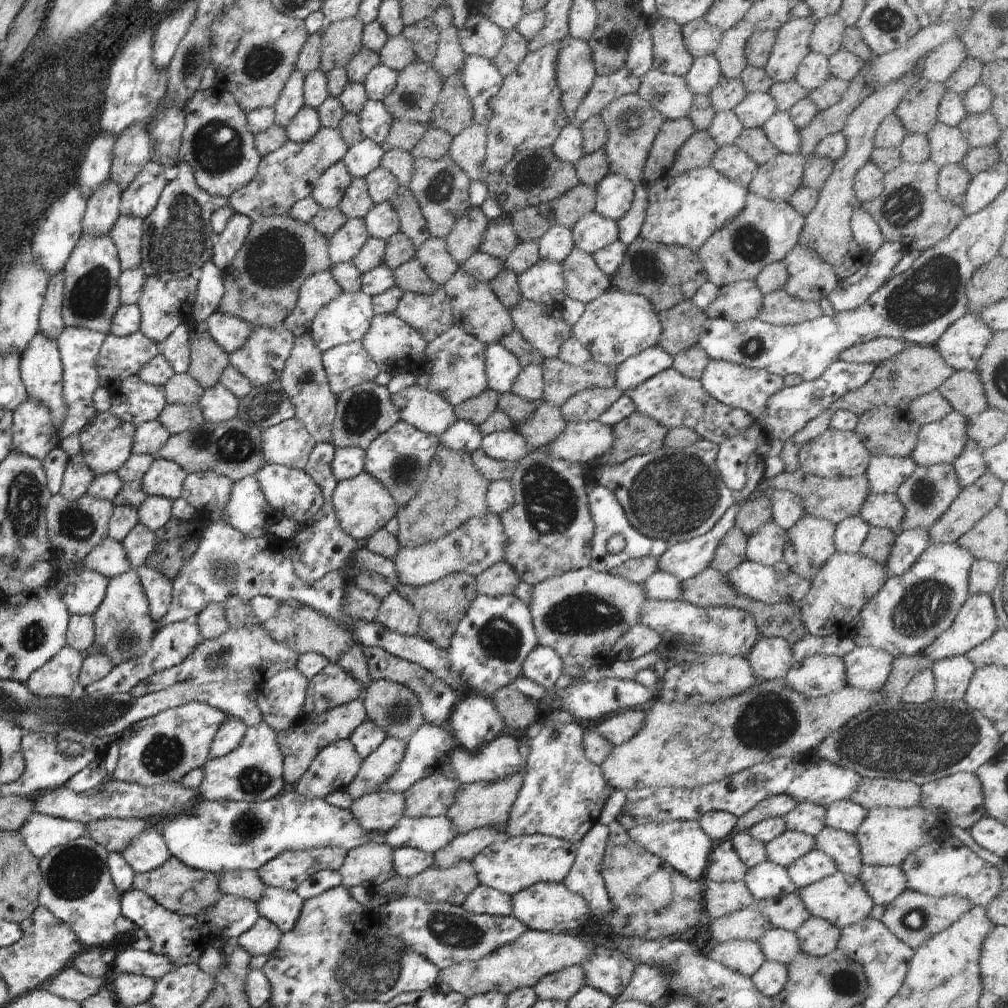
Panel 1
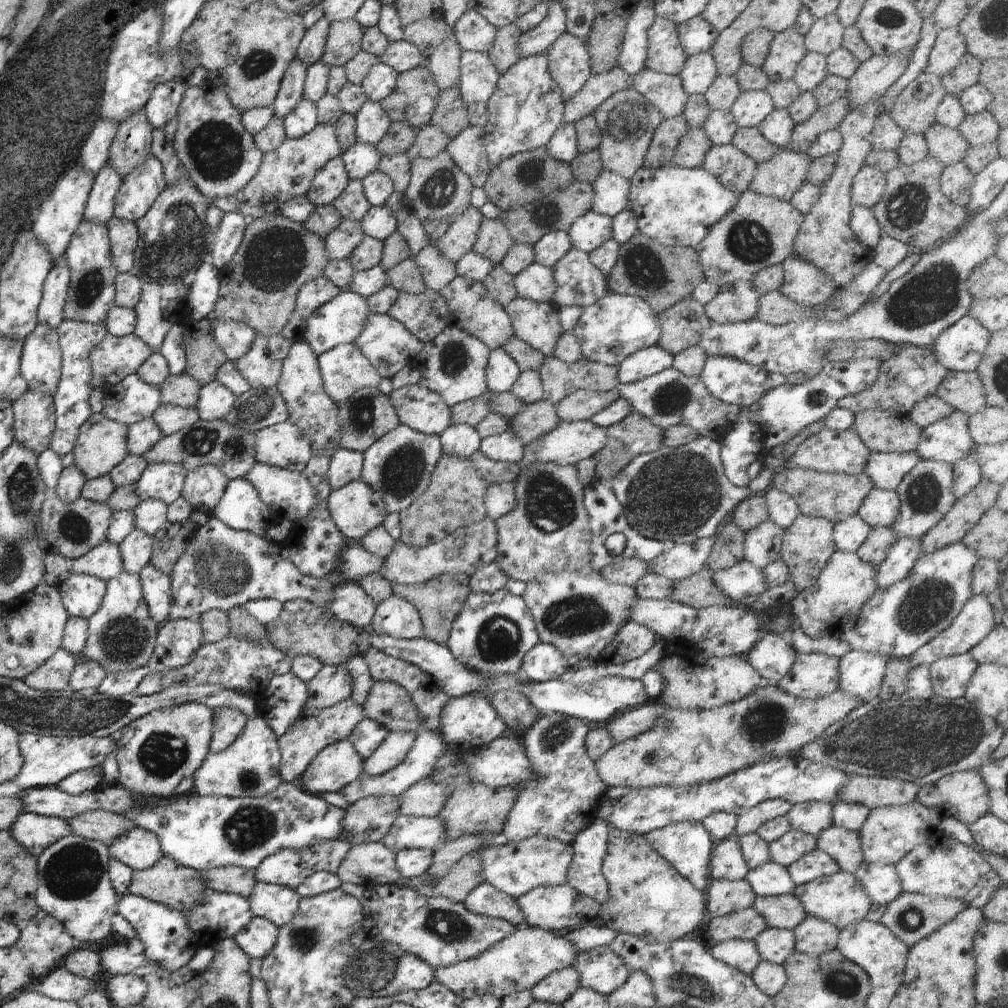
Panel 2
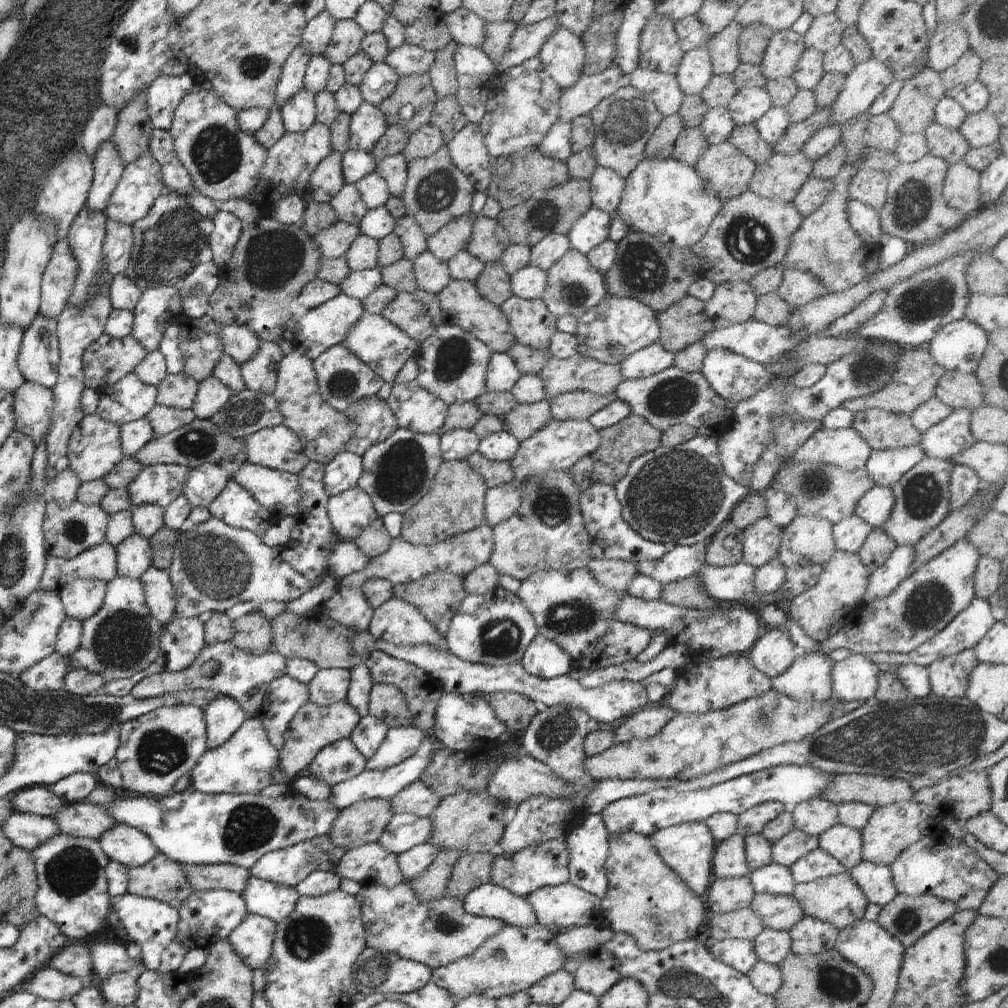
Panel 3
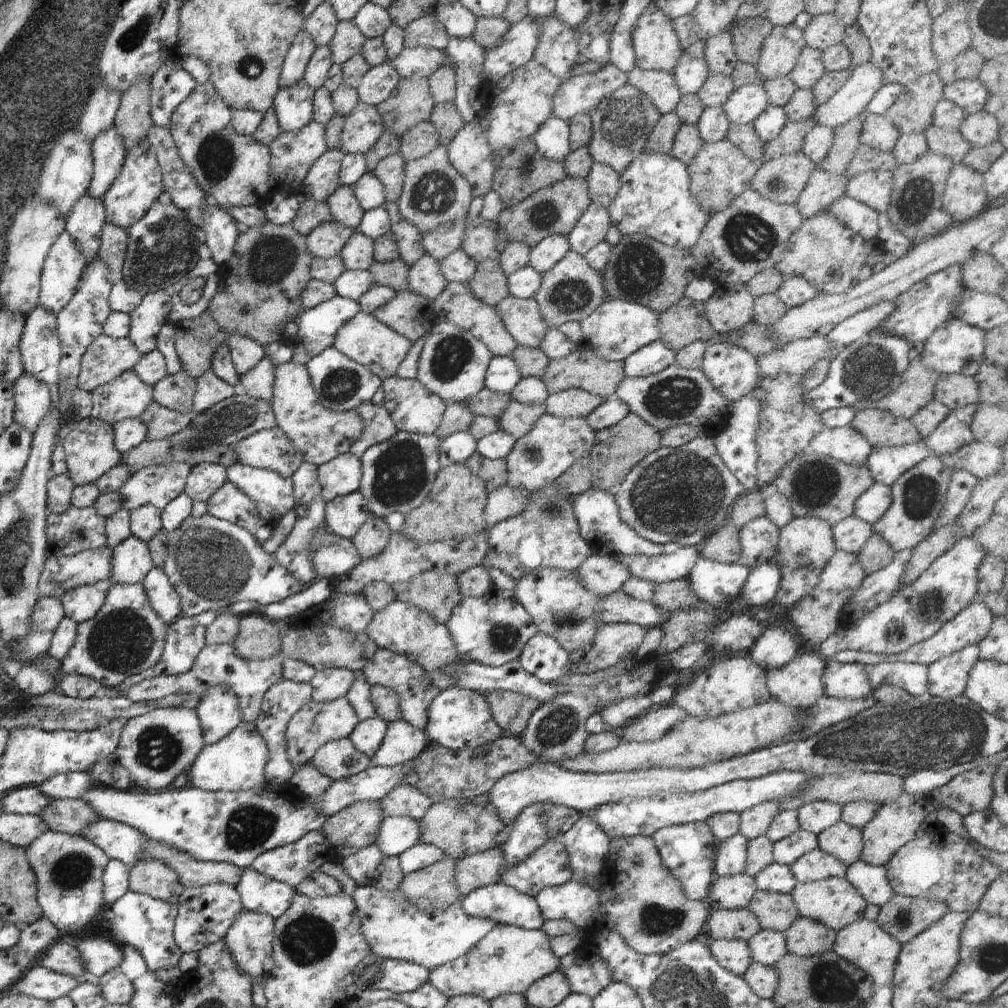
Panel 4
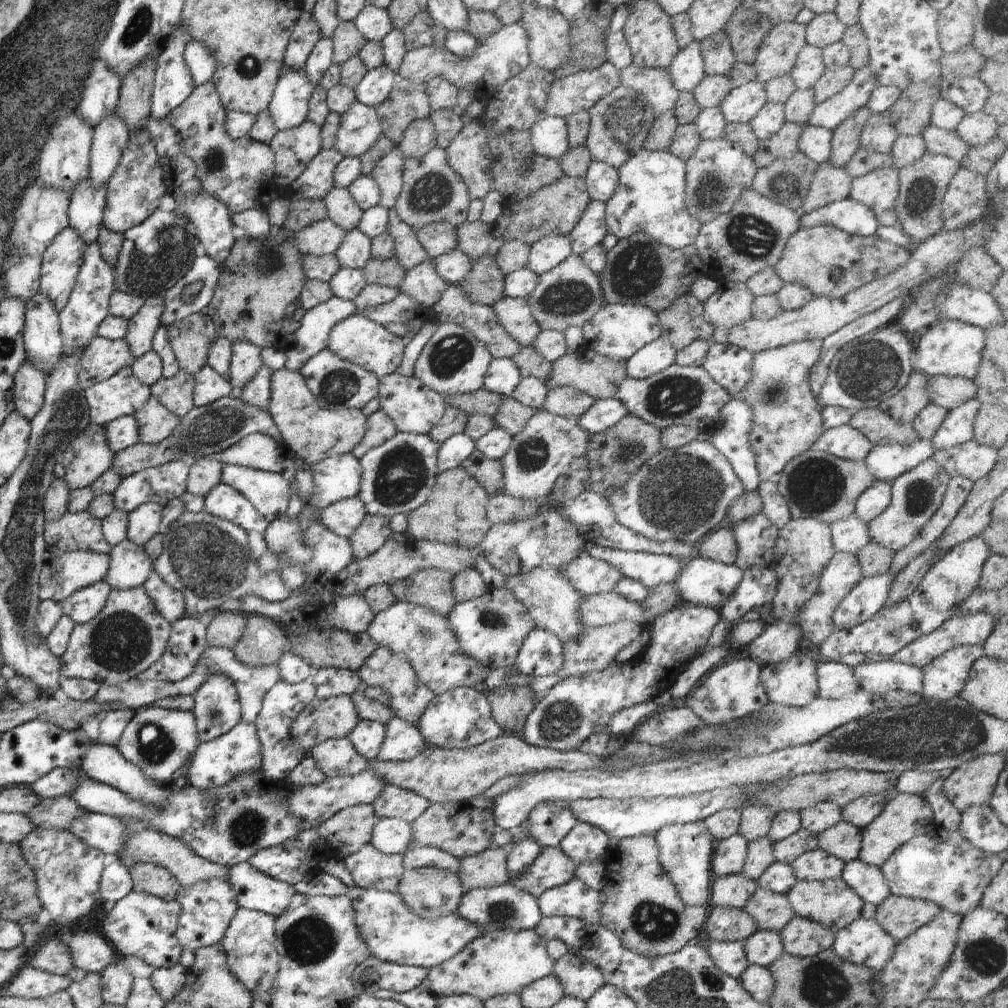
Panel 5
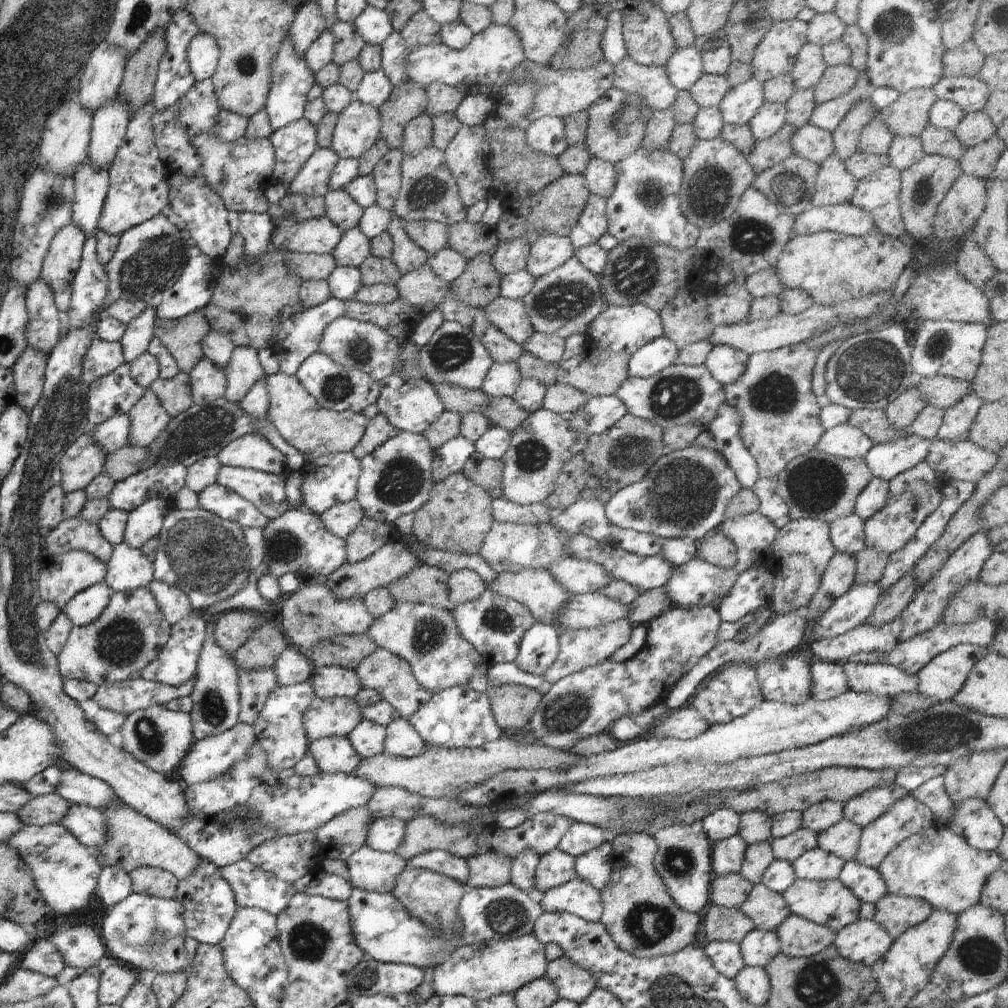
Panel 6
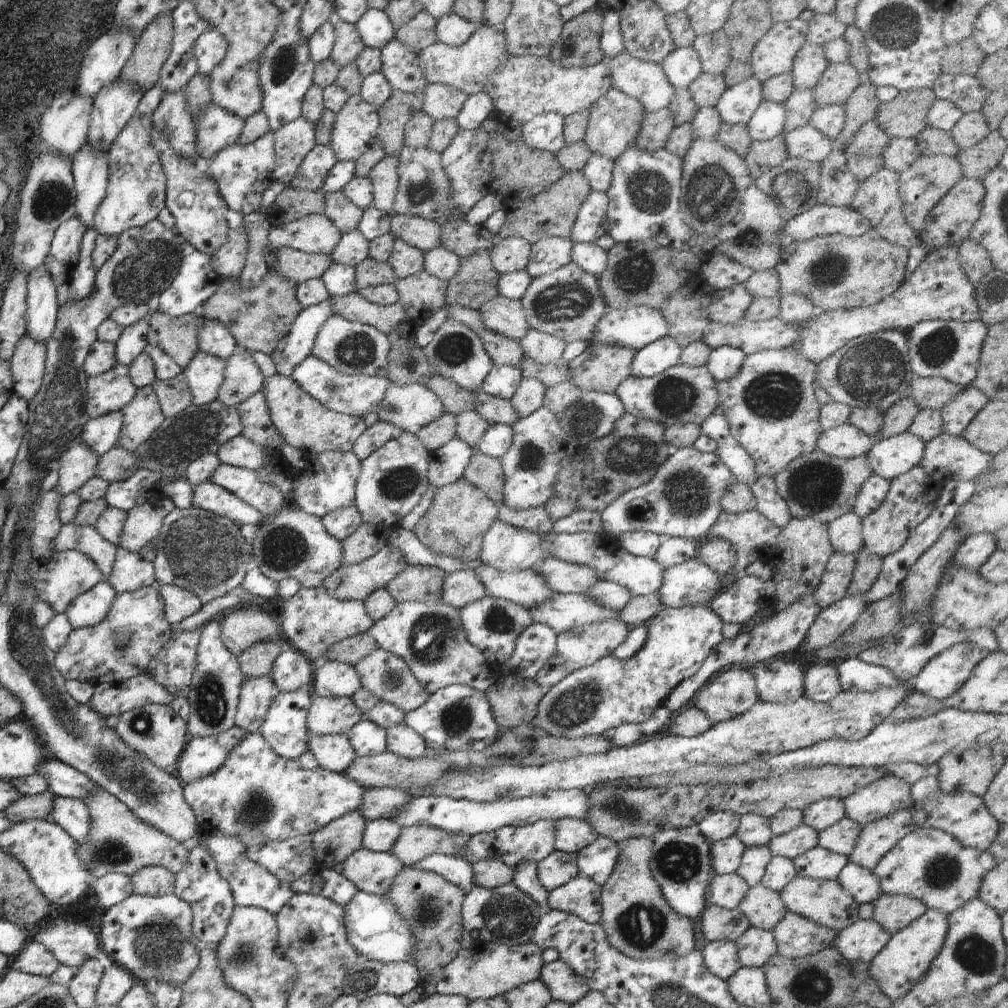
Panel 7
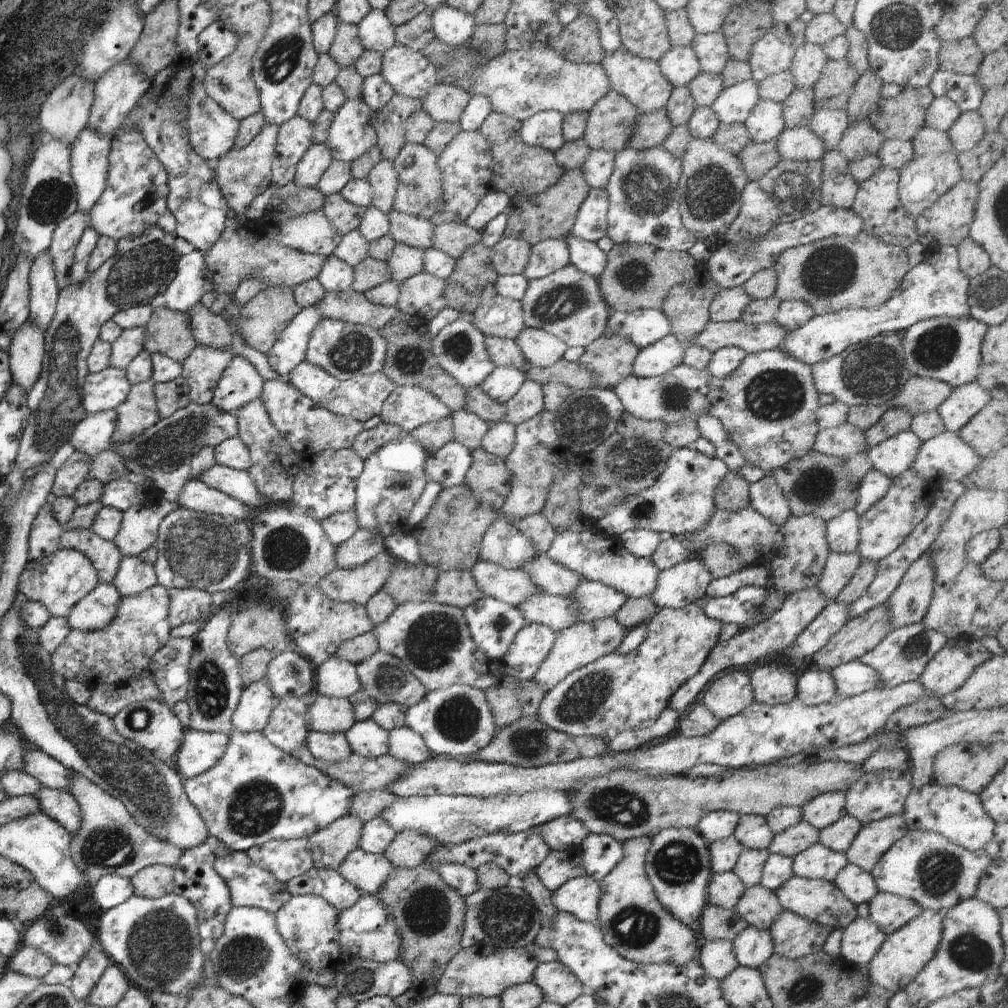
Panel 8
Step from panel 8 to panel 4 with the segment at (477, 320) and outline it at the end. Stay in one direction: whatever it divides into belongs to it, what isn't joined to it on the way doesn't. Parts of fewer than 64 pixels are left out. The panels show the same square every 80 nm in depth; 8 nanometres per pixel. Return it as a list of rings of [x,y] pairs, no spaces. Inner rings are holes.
[[[508,296],[496,307],[506,330],[520,346],[540,348],[549,328],[533,298],[519,299]]]

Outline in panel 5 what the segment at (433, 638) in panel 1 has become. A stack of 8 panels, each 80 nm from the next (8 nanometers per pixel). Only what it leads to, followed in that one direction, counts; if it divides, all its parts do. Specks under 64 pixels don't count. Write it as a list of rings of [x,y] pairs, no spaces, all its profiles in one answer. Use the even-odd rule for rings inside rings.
[[[424,569],[394,582],[389,588],[395,601],[424,606],[448,618],[448,614],[457,604],[453,592],[453,576],[444,570]]]

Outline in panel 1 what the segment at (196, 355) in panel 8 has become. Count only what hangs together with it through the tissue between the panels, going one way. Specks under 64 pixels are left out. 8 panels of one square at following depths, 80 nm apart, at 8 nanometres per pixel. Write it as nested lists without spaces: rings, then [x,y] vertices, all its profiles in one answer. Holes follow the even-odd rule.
[[[218,382],[212,388],[203,389],[197,405],[206,421],[223,423],[237,416],[240,403],[239,398]]]

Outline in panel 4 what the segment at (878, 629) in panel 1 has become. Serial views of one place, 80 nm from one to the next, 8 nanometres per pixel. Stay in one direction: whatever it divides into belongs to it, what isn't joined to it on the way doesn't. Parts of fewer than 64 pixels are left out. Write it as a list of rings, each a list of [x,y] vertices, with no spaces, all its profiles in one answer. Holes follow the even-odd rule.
[[[972,536],[958,539],[914,582],[900,588],[888,602],[877,606],[855,625],[847,628],[838,626],[832,635],[817,646],[817,650],[827,660],[842,651],[893,655],[929,639],[972,603],[972,597],[978,592],[978,567],[986,555]]]

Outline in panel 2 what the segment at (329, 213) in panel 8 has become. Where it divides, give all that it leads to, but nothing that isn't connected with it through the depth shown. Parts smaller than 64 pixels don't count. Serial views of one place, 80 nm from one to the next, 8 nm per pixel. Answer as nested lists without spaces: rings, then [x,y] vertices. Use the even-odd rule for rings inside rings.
[[[361,180],[350,181],[343,193],[334,200],[333,205],[344,220],[356,222],[362,222],[372,207],[364,194]]]

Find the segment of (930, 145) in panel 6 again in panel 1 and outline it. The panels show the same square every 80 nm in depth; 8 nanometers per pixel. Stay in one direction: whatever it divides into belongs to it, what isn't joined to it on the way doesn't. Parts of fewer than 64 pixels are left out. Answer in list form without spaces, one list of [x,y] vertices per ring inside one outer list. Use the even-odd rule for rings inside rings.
[[[936,123],[926,135],[931,148],[930,159],[940,168],[949,164],[961,164],[969,144],[958,127]]]

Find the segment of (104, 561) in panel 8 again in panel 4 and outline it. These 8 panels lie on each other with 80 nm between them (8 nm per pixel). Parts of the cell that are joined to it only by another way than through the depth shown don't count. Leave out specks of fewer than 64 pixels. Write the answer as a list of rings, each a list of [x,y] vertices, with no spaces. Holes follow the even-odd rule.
[[[71,506],[63,513],[49,513],[45,526],[49,555],[72,556],[86,549],[106,547],[105,522],[106,519],[100,516],[93,506],[83,509],[77,509]]]

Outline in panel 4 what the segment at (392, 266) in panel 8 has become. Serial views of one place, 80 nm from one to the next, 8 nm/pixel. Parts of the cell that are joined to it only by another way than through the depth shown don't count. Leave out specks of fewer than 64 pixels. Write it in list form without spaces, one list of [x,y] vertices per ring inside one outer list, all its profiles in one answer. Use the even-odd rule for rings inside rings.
[[[396,202],[386,203],[384,208],[388,211],[391,220],[391,233],[398,245],[399,258],[405,265],[411,267],[426,254],[421,232],[414,224],[403,218]]]

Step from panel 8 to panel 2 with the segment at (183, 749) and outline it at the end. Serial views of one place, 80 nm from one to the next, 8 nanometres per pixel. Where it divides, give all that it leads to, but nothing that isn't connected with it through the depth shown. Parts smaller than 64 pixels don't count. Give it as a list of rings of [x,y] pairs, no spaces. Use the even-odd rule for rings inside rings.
[[[261,714],[246,721],[242,732],[228,748],[208,753],[194,772],[193,791],[202,796],[261,797],[283,782],[280,776],[281,752],[277,736]]]

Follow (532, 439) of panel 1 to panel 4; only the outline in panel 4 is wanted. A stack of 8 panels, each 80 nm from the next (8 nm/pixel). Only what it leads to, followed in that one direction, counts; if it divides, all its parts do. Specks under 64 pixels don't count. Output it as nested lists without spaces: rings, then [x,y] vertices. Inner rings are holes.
[[[512,399],[499,416],[500,428],[511,434],[515,439],[528,434],[535,426],[535,422],[546,413],[546,405],[527,405]]]

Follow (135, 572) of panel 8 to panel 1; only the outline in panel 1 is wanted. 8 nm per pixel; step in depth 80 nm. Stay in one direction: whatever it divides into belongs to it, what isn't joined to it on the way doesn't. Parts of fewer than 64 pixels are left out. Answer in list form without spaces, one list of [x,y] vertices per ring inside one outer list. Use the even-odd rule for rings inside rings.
[[[140,523],[124,537],[122,544],[130,563],[130,570],[134,571],[145,564],[154,550],[155,540],[155,533]]]

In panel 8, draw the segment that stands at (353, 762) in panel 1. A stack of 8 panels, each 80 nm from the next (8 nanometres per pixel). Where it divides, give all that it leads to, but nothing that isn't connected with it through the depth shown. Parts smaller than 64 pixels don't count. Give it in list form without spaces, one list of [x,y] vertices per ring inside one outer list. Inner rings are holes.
[[[310,730],[305,747],[314,758],[333,763],[346,760],[353,753],[344,732],[321,733]]]

